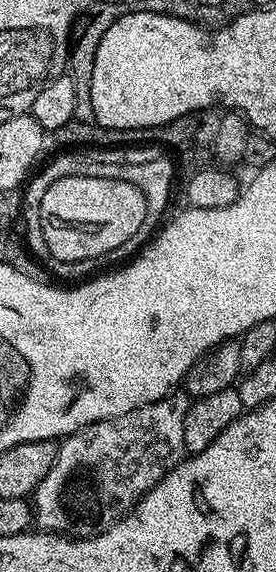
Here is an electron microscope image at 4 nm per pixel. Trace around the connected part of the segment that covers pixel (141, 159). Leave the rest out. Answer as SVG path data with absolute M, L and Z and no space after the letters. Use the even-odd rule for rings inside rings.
M91 145L77 146L55 154L51 158L53 160L38 175L37 173L33 174L24 185L20 221L26 224L26 237L24 236L24 241L30 252L38 259L50 257L48 243L44 239L44 231L40 227L40 199L44 199L44 191L48 191L48 187L52 187L52 183L56 183L56 179L80 177L121 179L140 188L146 203L144 223L140 225L139 230L127 242L122 243L113 251L108 251L102 259L105 264L112 263L111 265L118 265L135 256L151 240L155 229L163 220L162 215L170 199L174 167L171 159L162 150L164 149L156 145L112 147Z

